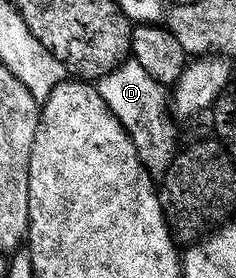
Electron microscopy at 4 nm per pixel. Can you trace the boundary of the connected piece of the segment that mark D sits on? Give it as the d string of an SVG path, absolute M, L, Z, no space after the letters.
M125 62L113 72L100 77L98 91L102 102L112 111L116 121L128 131L128 135L140 149L140 160L144 163L144 167L152 173L153 177L163 177L166 169L172 164L172 157L178 151L176 128L166 115L170 100L166 95L165 85L150 78L150 74L142 70L142 66L138 66L135 62Z

